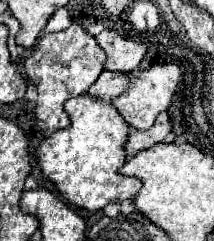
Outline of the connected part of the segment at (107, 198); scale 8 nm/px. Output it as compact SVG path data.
M78 95L64 103L64 109L70 117L70 127L54 131L44 139L36 149L36 159L42 175L54 183L60 197L78 209L100 211L108 203L120 203L132 199L140 181L124 177L118 169L124 165L124 141L128 137L128 123L112 107L112 103L98 101L90 95Z

